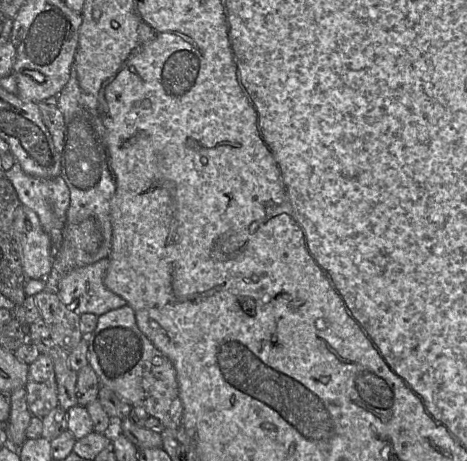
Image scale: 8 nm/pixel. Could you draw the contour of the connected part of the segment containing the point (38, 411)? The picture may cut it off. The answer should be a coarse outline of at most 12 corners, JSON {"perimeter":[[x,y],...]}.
{"perimeter":[[40,353],[28,367],[28,409],[42,419],[59,406],[53,361]]}

